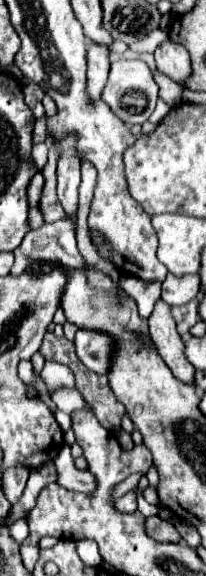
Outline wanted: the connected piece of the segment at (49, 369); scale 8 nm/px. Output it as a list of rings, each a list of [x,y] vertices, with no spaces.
[[[46,362],[44,368],[42,368],[42,372],[40,372],[40,376],[46,382],[46,386],[48,386],[50,392],[54,388],[60,388],[60,386],[74,386],[72,372],[66,366],[62,366],[60,362]]]

